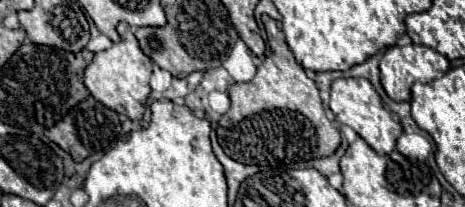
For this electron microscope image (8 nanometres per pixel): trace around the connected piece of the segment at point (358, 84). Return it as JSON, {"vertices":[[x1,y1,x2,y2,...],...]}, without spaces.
{"vertices":[[338,78,332,82,330,88,330,110,334,112,336,120,340,124,346,124,354,128,368,144,372,150,378,154,390,154,396,150,396,140,402,136,402,124,392,118,392,114,382,106,382,100,370,80,366,78]]}

